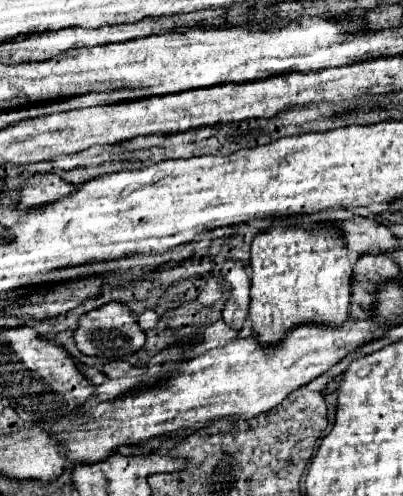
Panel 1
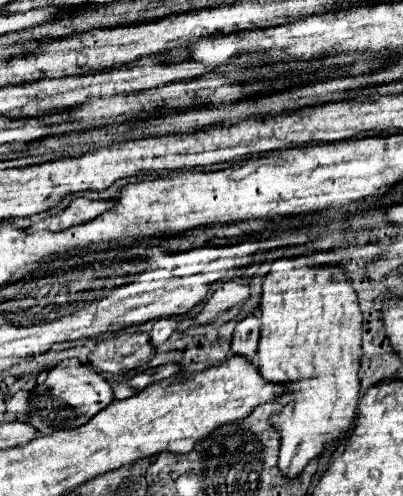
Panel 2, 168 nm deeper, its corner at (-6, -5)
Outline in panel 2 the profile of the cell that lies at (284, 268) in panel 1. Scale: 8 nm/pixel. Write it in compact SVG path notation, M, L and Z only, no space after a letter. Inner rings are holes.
M300 265L288 271L270 271L264 277L260 321L260 345L254 365L266 381L298 383L288 385L284 409L272 417L272 425L276 425L276 429L280 431L278 467L286 477L296 477L312 457L322 455L326 451L326 445L338 439L342 431L348 431L352 427L360 389L358 369L362 355L362 313L352 281L342 265Z

